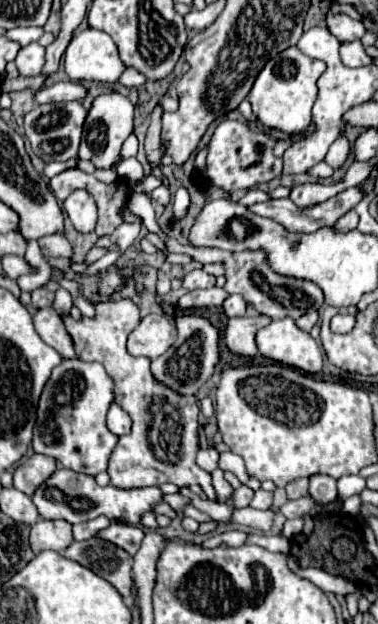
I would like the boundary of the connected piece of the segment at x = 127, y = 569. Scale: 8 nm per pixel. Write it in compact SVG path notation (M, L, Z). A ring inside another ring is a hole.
M89 538L83 542L73 542L63 552L63 556L79 562L81 566L87 566L97 576L111 582L123 598L131 596L133 558L115 544L105 542L101 538Z

